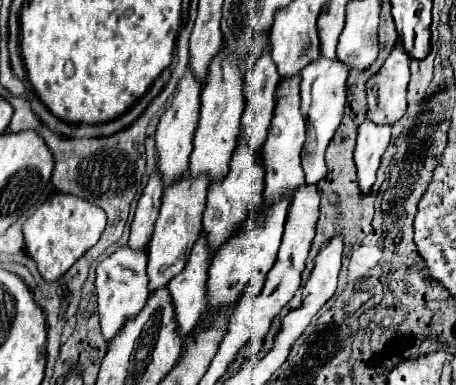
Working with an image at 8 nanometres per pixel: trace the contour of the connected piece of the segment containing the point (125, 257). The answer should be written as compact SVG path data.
M122 246L118 252L112 256L104 258L98 268L96 268L96 290L98 290L98 314L100 314L100 326L102 326L102 336L106 344L110 346L112 340L120 334L120 328L144 308L144 300L148 300L148 276L146 276L146 250L134 252L128 246Z

